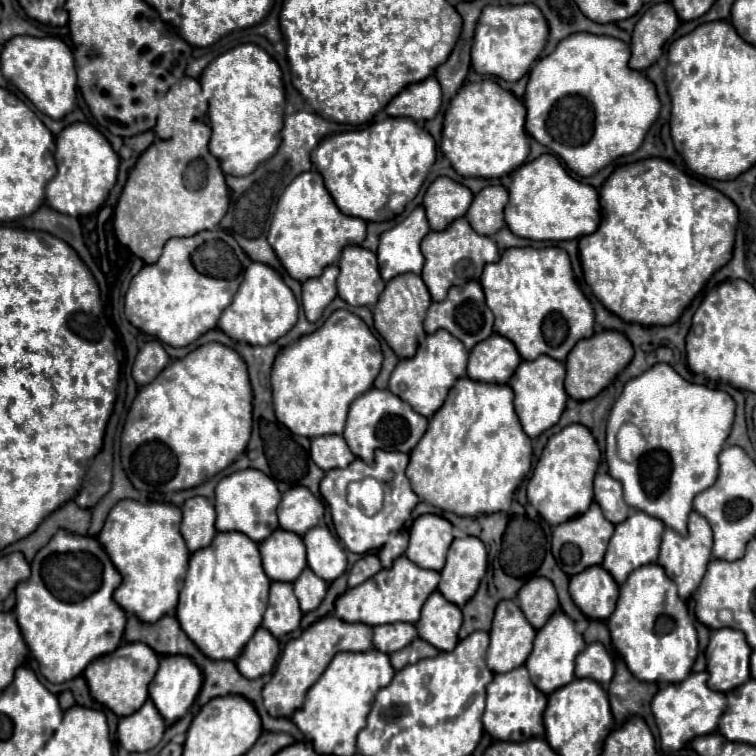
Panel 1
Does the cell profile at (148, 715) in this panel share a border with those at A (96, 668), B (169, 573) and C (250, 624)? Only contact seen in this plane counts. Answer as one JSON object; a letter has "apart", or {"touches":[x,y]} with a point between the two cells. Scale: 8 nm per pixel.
{"A":{"touches":[135,711]},"B":"apart","C":"apart"}

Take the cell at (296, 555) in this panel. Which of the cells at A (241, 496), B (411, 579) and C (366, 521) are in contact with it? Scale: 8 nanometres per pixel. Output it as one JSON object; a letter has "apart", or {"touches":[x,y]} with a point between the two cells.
{"A":{"touches":[269,535]},"B":"apart","C":"apart"}

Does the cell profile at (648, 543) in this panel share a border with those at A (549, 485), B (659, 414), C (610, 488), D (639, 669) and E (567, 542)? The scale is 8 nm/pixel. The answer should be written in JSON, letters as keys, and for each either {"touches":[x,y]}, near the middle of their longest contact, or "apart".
{"A":"apart","B":{"touches":[651,515]},"C":{"touches":[624,519]},"D":{"touches":[635,569]},"E":{"touches":[607,544]}}

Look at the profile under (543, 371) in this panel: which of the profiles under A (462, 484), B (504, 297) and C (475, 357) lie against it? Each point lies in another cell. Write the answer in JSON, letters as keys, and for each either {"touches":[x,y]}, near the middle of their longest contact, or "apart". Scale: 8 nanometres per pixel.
{"A":{"touches":[516,412]},"B":{"touches":[546,355]},"C":{"touches":[514,371]}}

